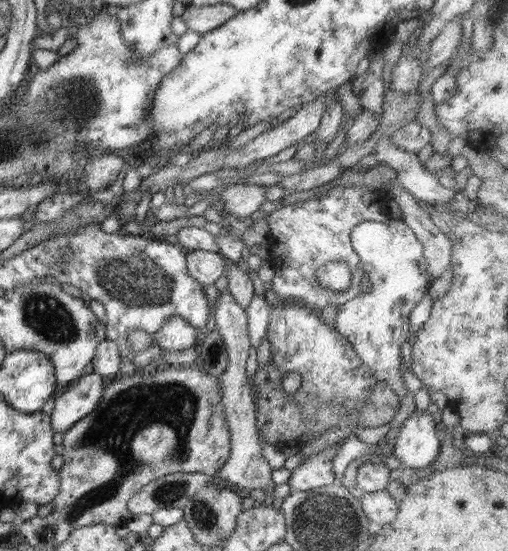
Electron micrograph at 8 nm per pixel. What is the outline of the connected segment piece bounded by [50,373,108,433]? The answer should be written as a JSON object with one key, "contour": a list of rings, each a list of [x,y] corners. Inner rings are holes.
{"contour":[[[90,373],[68,385],[63,394],[55,398],[56,406],[50,415],[52,430],[65,433],[98,407],[107,381],[107,377],[103,375]]]}

